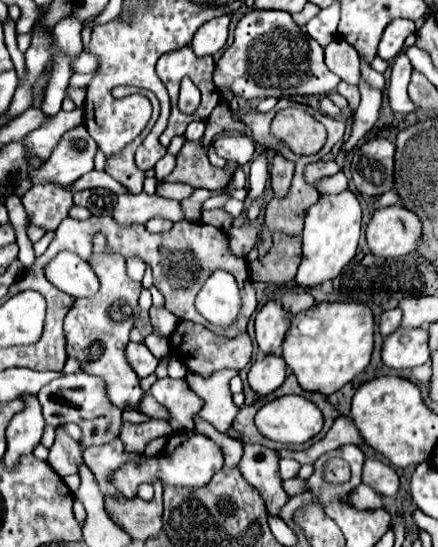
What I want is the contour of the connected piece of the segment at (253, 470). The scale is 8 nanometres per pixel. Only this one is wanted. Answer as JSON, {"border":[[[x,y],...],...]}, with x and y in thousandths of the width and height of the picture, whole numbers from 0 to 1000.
{"border":[[[564,812],[546,859],[555,863],[559,878],[600,903],[614,940],[637,943],[642,929],[660,914],[660,903],[646,896],[632,826],[591,812]]]}

